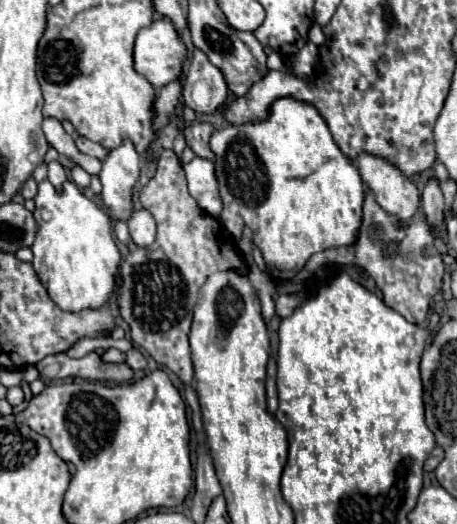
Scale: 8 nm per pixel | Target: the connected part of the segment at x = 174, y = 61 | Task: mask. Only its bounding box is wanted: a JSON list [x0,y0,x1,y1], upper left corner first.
[134,18,186,88]

